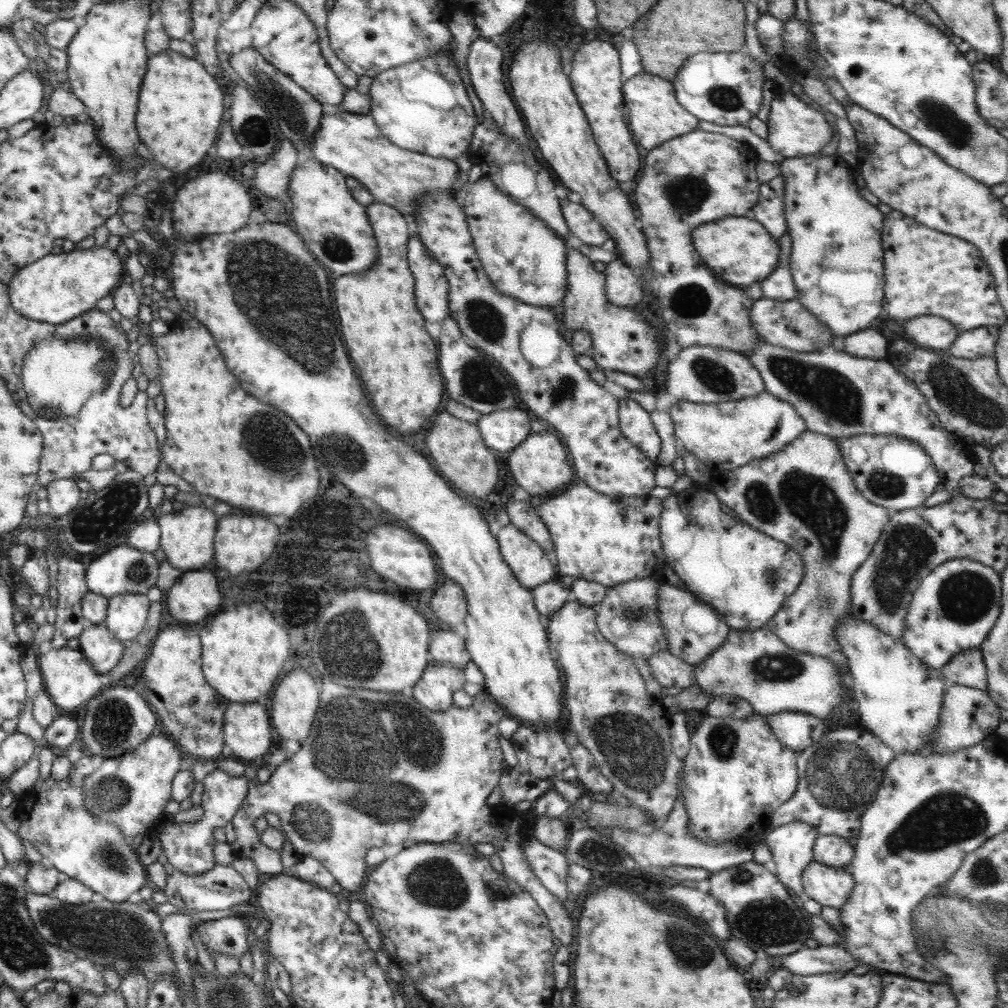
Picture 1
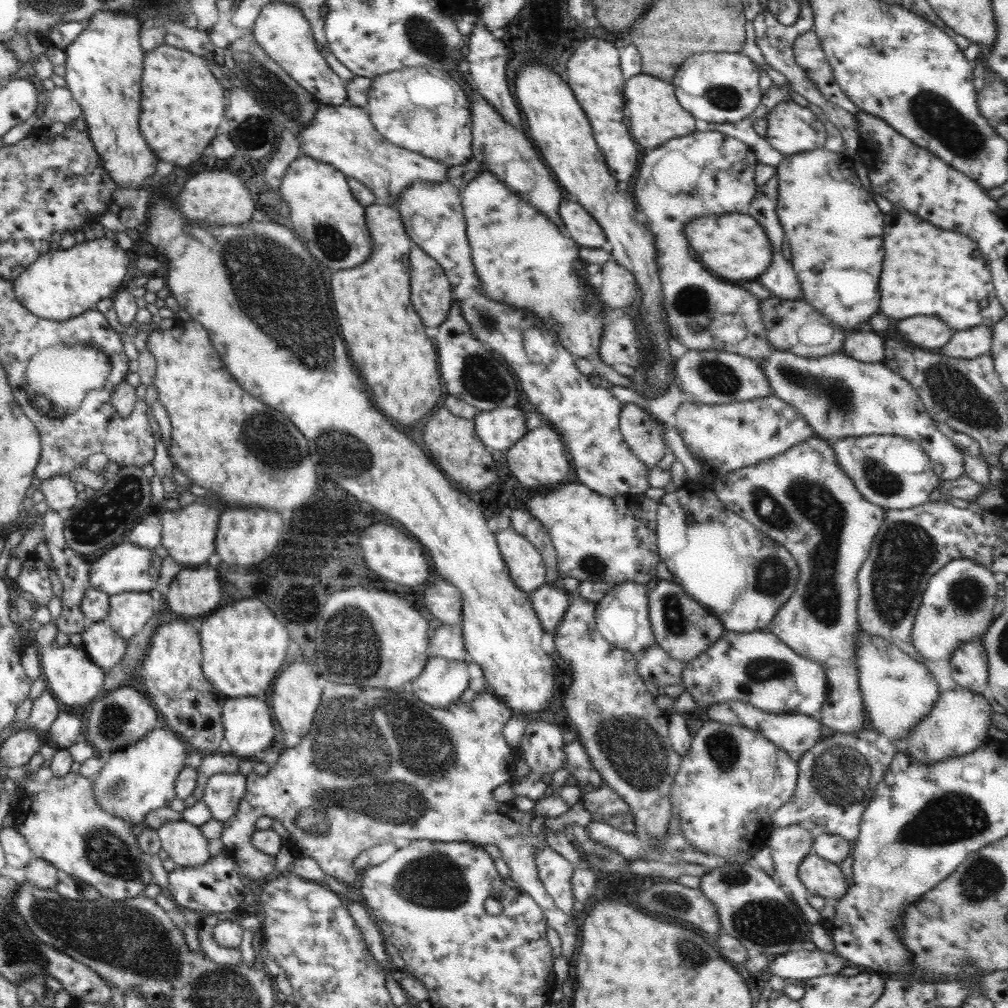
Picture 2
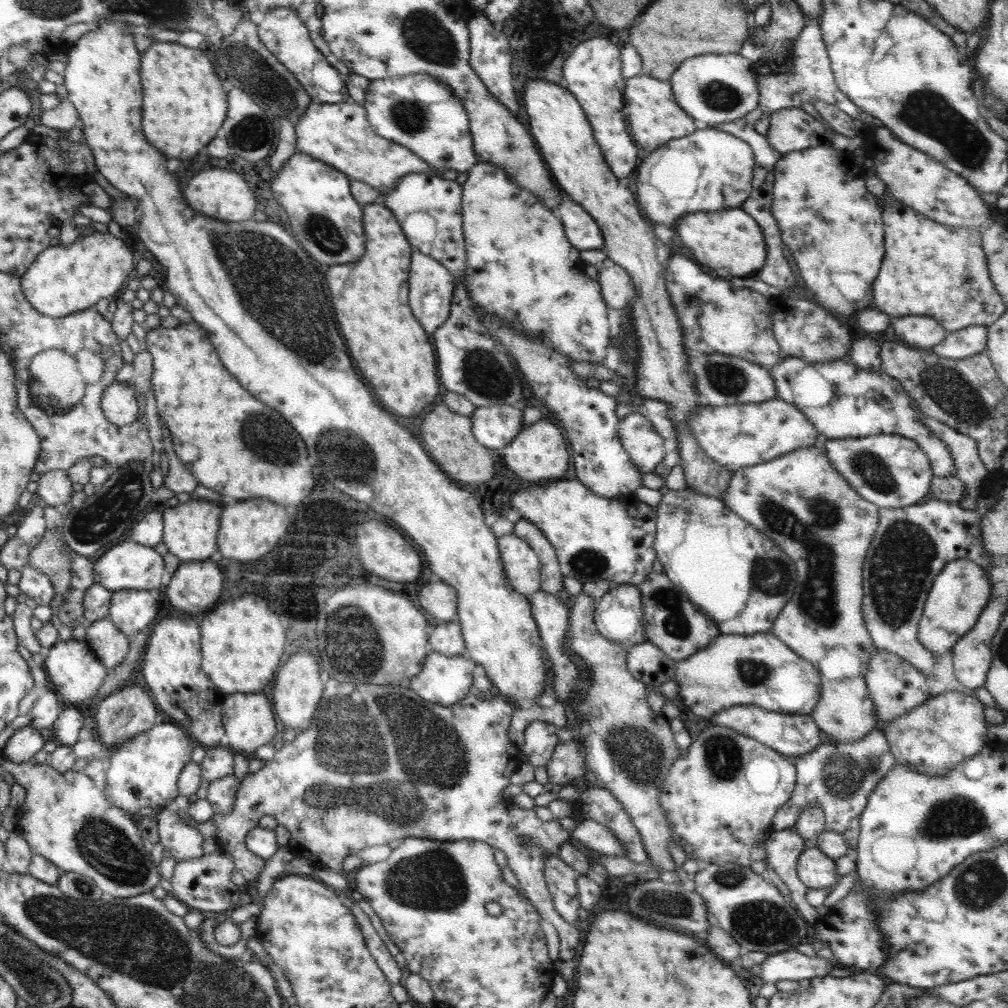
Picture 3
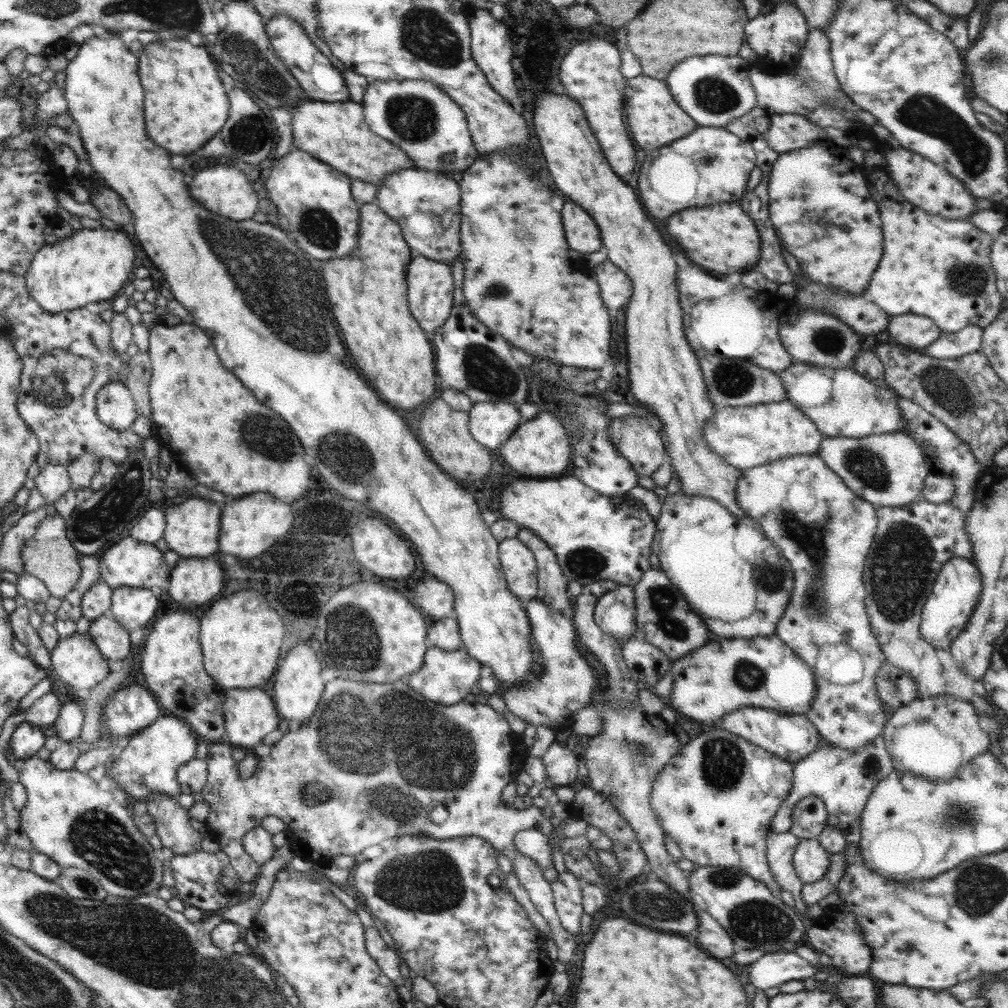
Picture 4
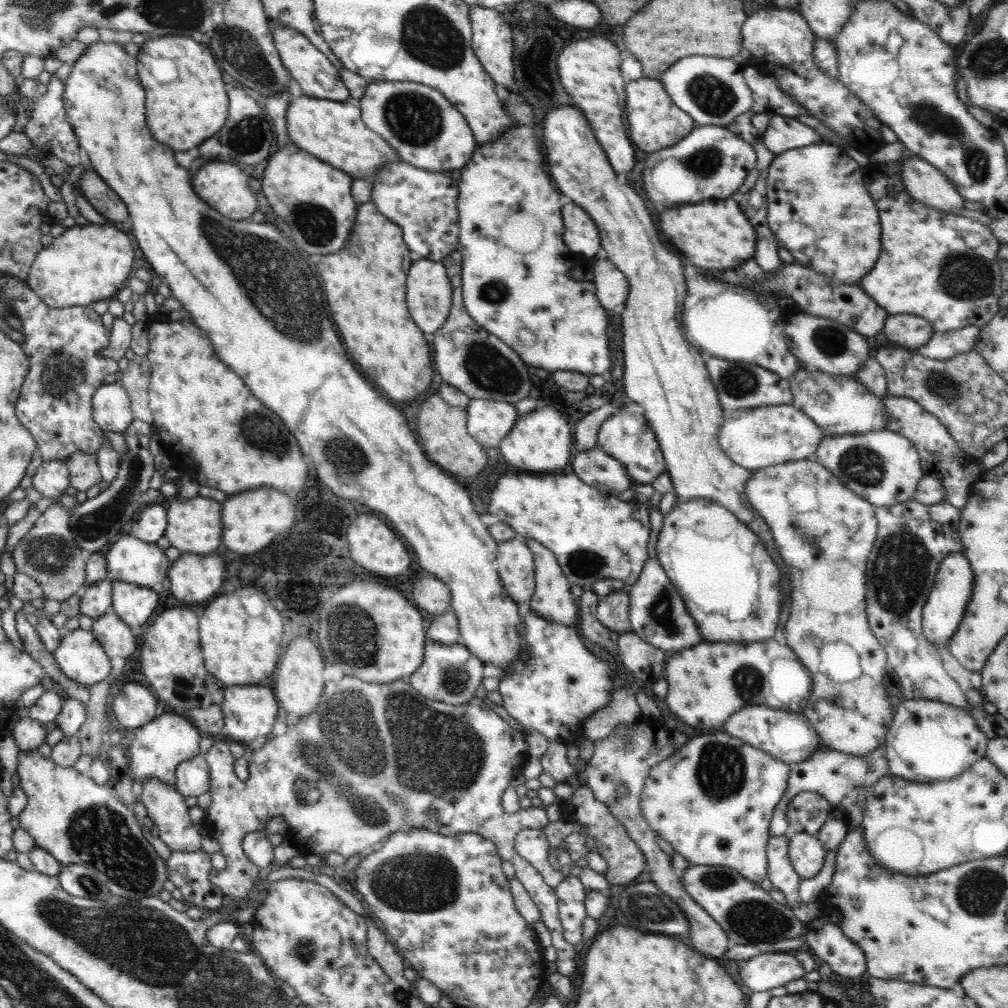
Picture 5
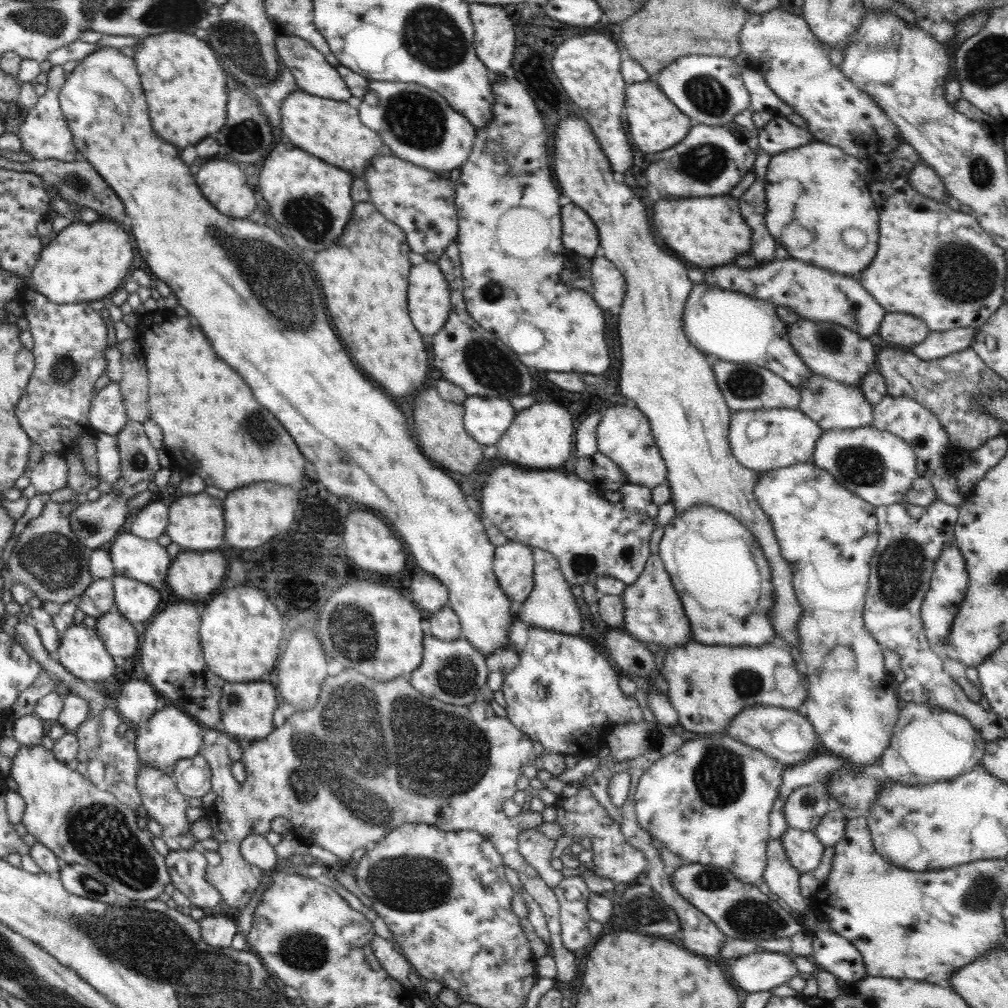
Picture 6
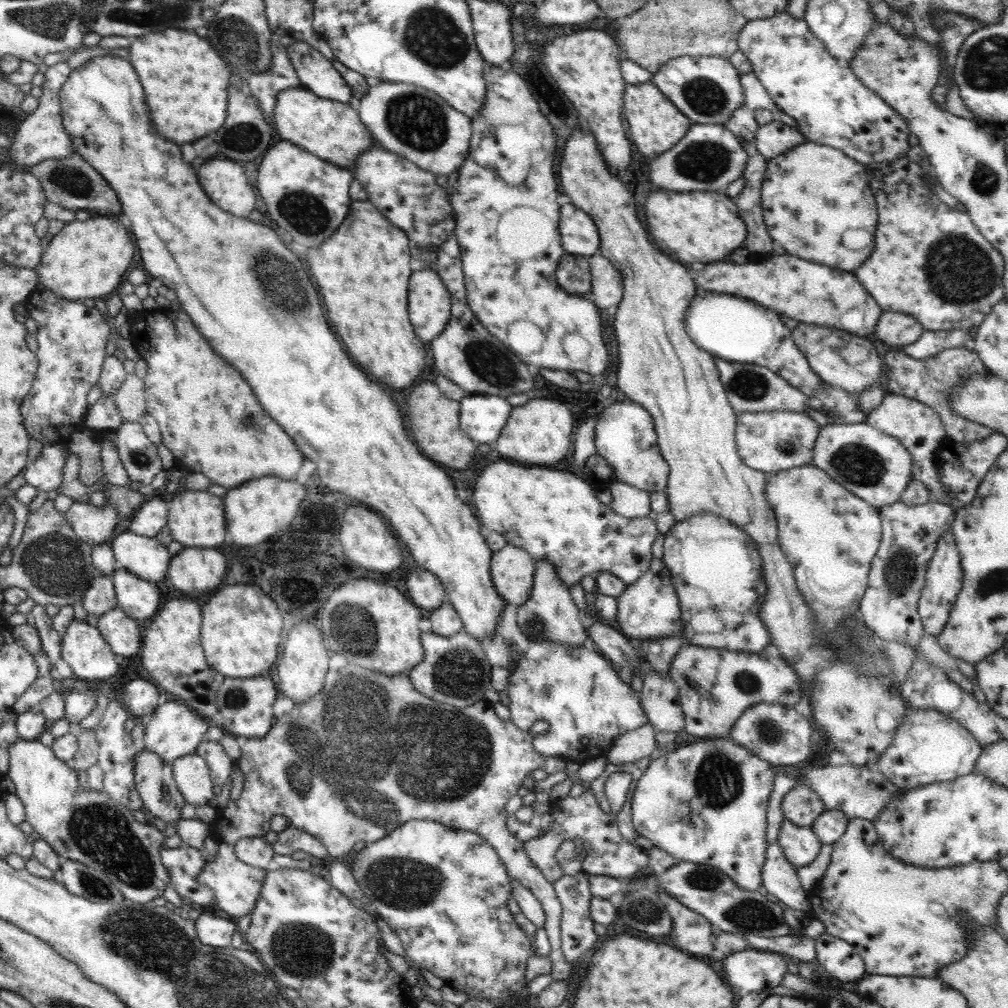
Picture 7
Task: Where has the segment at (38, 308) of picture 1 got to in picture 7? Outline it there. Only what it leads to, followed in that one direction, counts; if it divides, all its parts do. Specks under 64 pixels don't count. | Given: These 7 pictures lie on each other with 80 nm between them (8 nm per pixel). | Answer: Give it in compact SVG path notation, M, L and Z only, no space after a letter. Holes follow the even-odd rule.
M92 214L84 221L65 222L34 270L39 278L38 288L51 290L71 301L103 297L116 291L118 284L124 281L133 254L134 244L116 215Z

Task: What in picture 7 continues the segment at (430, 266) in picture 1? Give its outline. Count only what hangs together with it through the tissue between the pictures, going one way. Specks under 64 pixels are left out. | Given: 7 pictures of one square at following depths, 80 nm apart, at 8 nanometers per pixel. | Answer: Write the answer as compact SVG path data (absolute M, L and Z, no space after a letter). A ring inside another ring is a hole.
M430 267L412 271L408 286L408 315L423 342L434 340L450 321L451 294Z

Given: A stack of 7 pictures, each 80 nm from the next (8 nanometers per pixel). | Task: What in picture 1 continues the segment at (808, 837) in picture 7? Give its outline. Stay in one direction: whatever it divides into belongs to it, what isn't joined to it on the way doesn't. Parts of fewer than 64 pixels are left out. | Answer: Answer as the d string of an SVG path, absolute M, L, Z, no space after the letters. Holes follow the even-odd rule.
M814 860L802 871L801 879L806 898L839 910L846 904L855 885L853 876L844 868L826 866Z

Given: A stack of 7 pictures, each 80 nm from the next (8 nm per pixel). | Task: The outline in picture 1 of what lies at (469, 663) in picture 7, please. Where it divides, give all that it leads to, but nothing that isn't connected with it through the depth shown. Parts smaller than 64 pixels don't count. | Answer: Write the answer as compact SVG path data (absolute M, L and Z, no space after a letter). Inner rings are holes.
M432 661L425 668L422 677L414 684L412 696L424 708L442 712L450 708L450 705L453 704L452 694L462 690L462 687L464 687L463 670L456 670L450 663L436 663Z

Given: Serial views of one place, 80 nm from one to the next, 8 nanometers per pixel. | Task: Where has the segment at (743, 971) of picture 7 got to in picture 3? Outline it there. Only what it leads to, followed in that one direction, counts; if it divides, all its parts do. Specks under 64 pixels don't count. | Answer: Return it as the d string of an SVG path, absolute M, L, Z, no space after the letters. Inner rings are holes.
M796 948L775 955L768 955L757 968L760 978L766 984L775 984L779 980L805 981L814 977L824 977L836 962L822 958L817 954L810 957Z

